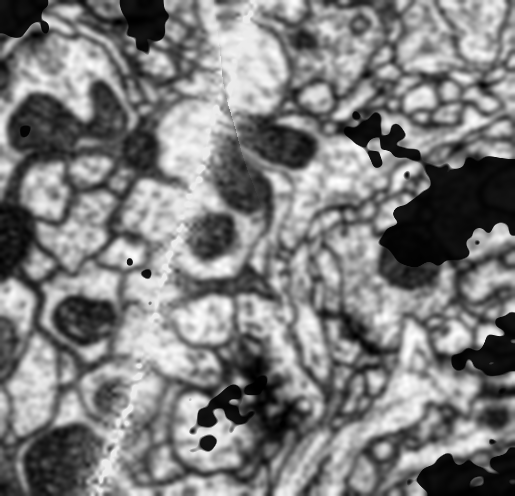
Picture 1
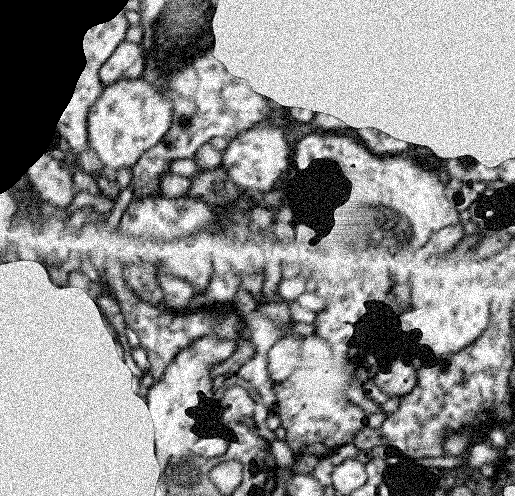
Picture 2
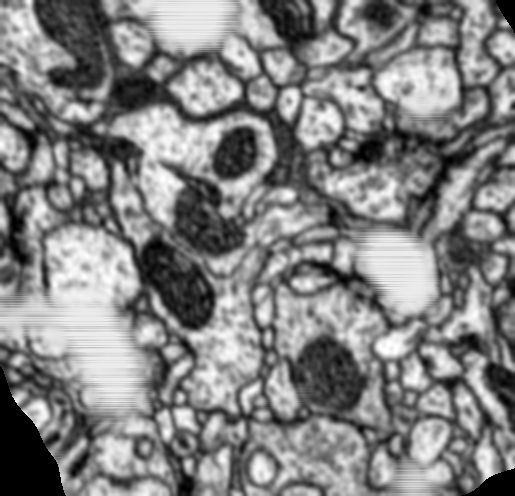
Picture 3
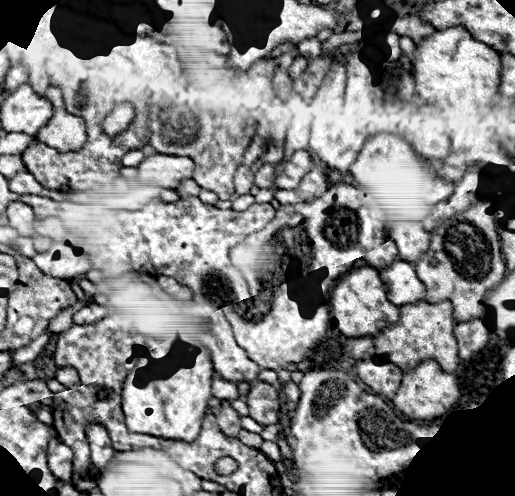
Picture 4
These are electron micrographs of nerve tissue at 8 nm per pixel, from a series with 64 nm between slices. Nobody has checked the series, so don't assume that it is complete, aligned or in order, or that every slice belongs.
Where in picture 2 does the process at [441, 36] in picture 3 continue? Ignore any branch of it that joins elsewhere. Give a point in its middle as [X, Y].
[125, 59]

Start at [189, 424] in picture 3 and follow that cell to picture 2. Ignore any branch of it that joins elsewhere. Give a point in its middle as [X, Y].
[345, 476]

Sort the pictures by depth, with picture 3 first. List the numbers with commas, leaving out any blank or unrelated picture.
3, 1, 4, 2

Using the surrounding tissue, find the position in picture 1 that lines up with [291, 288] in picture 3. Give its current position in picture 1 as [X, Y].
[328, 260]

